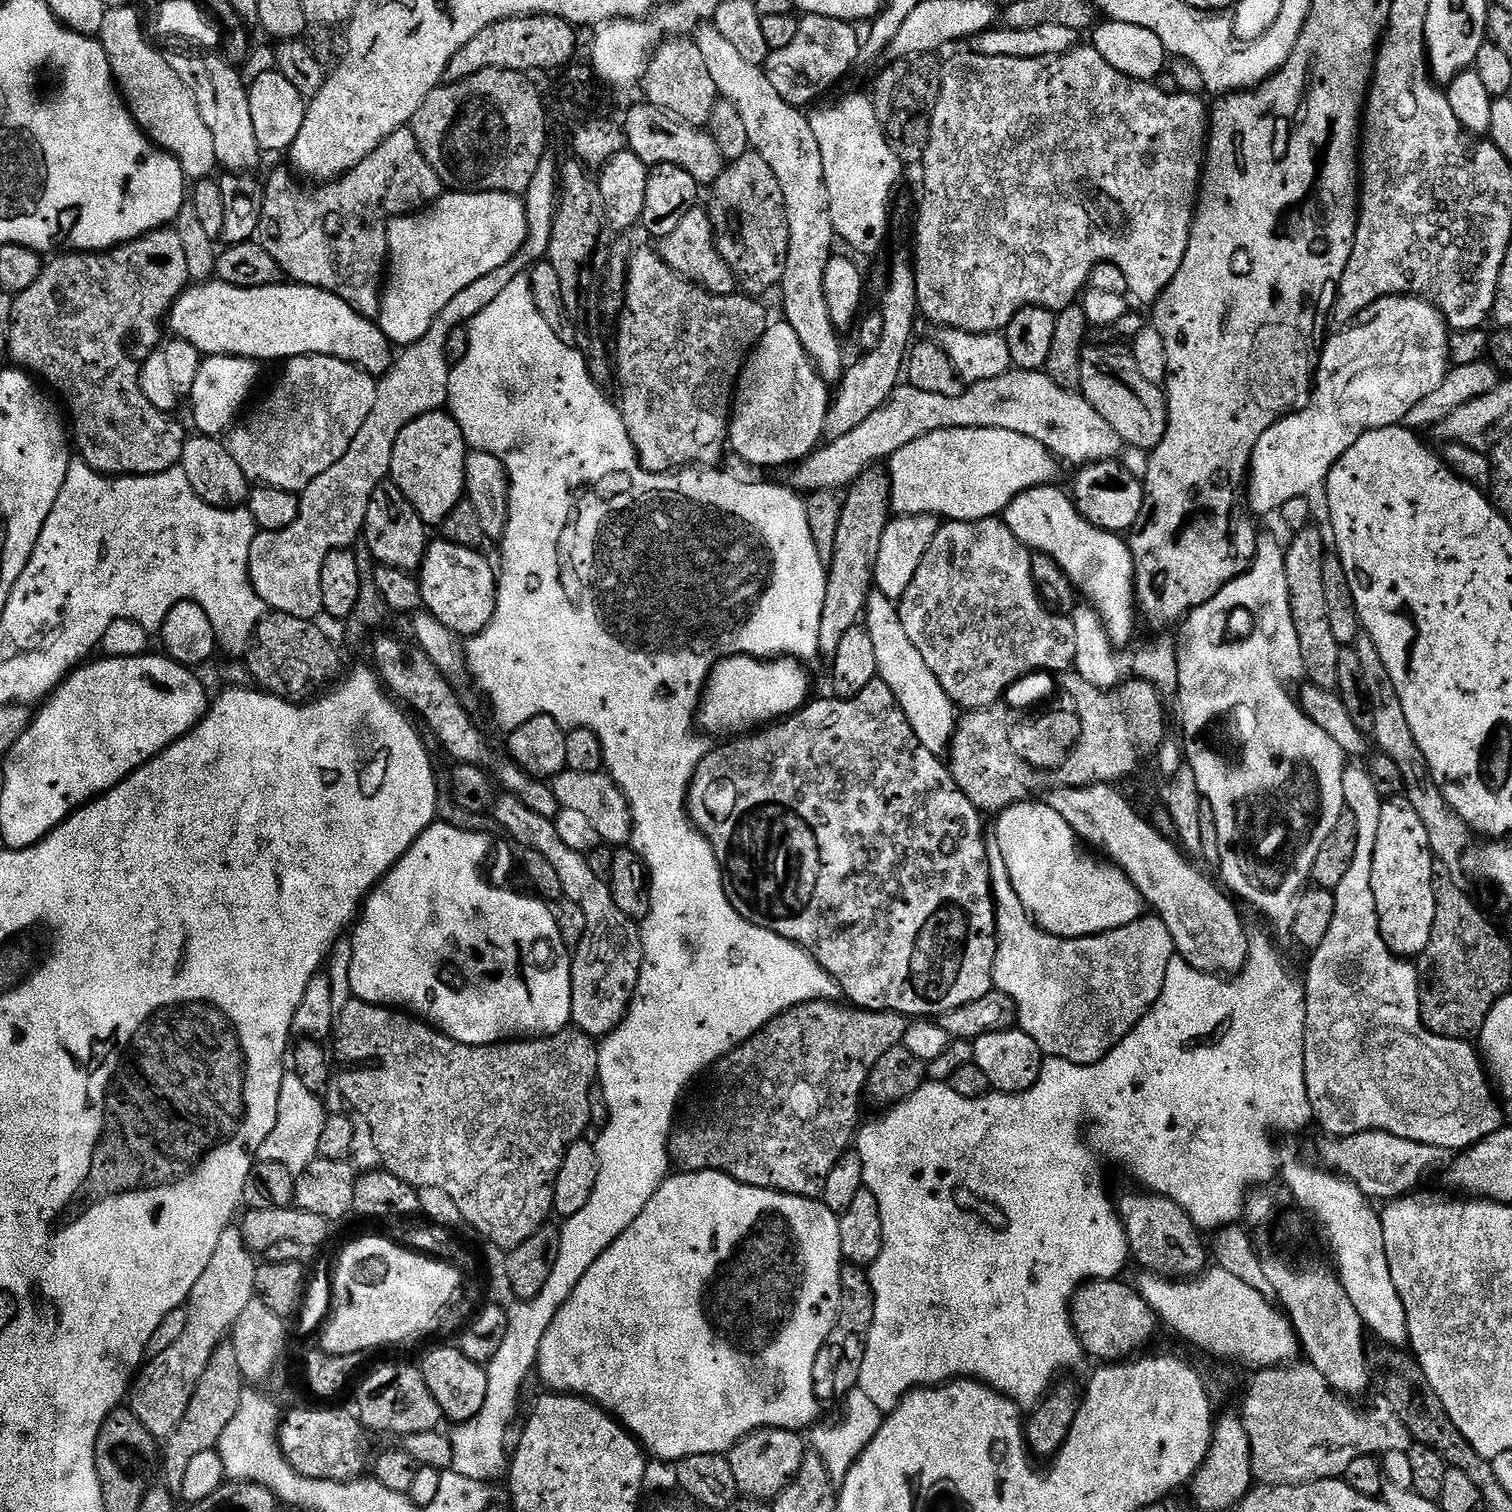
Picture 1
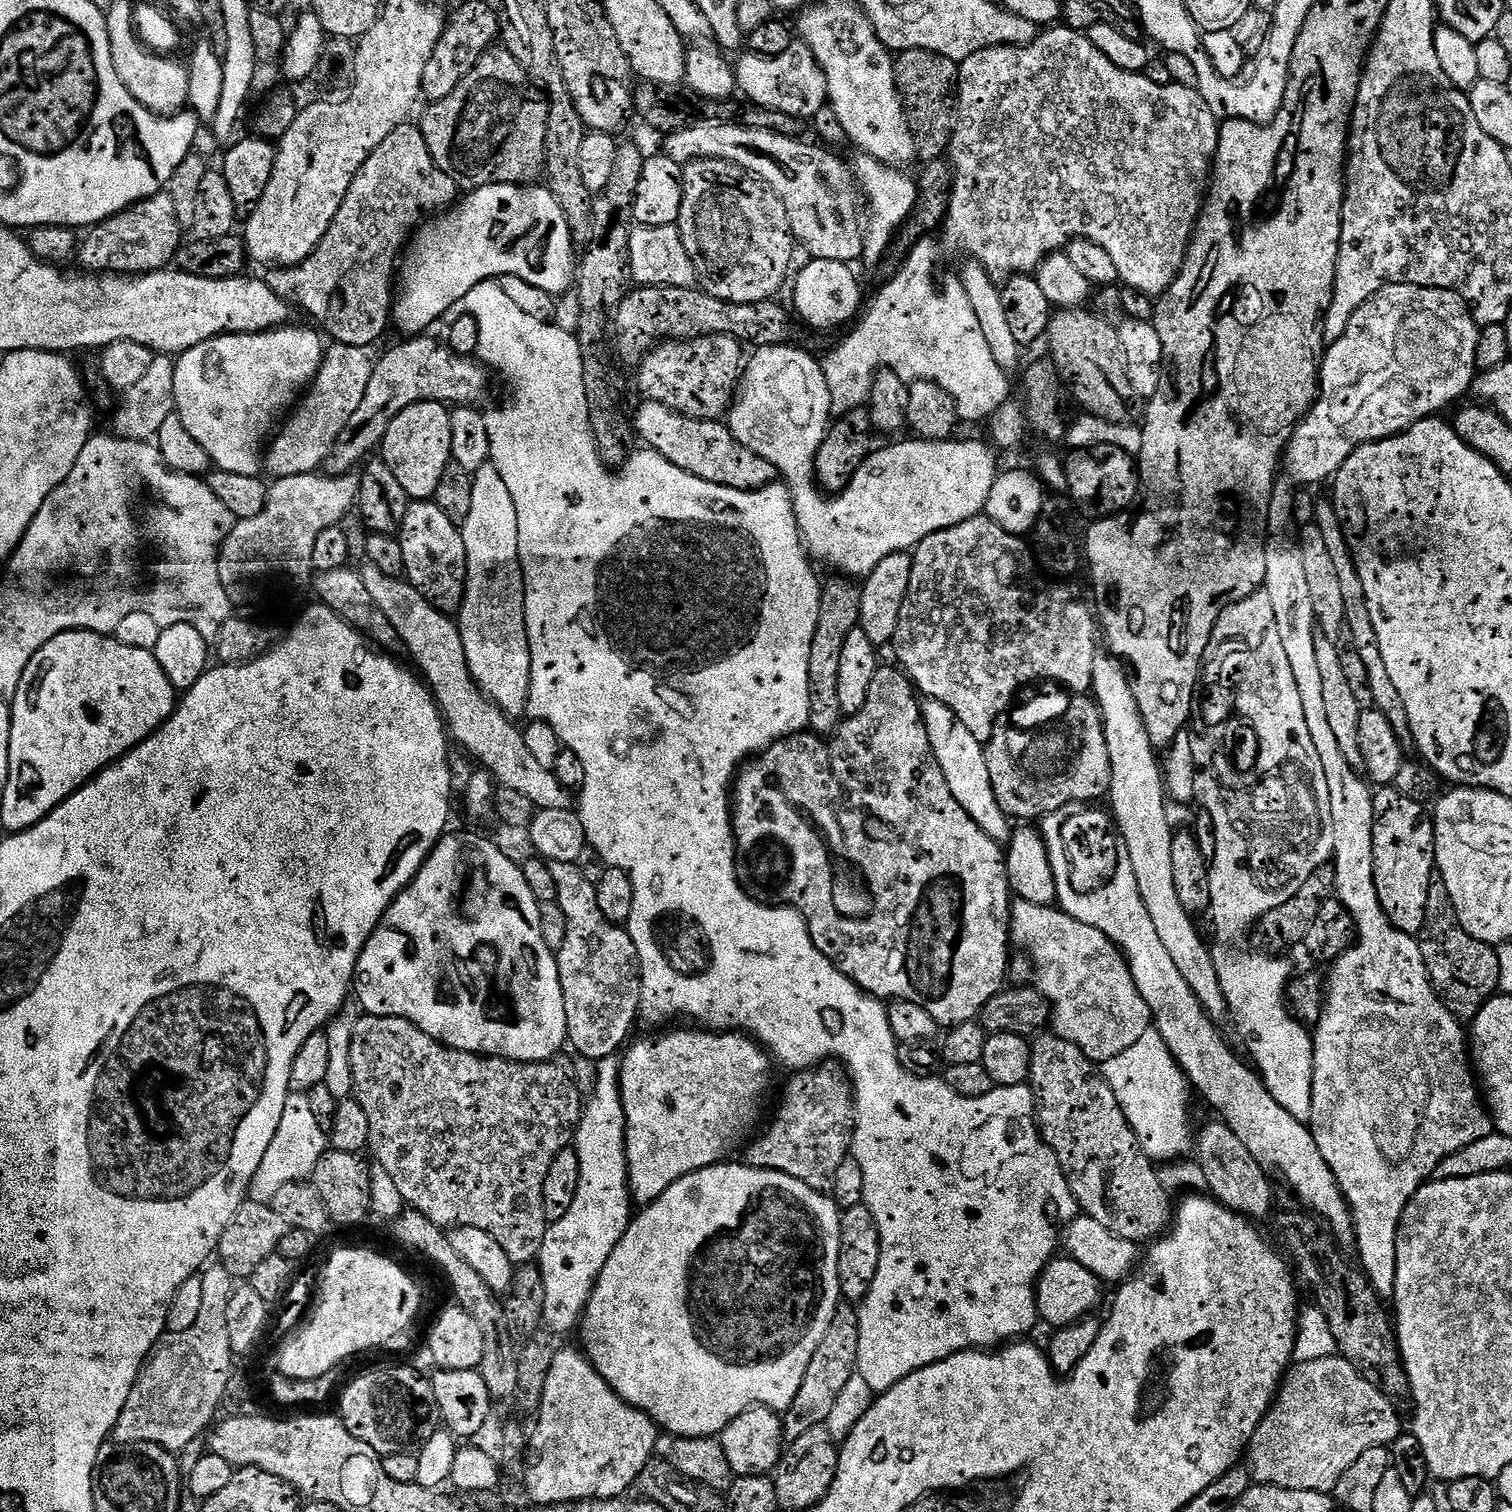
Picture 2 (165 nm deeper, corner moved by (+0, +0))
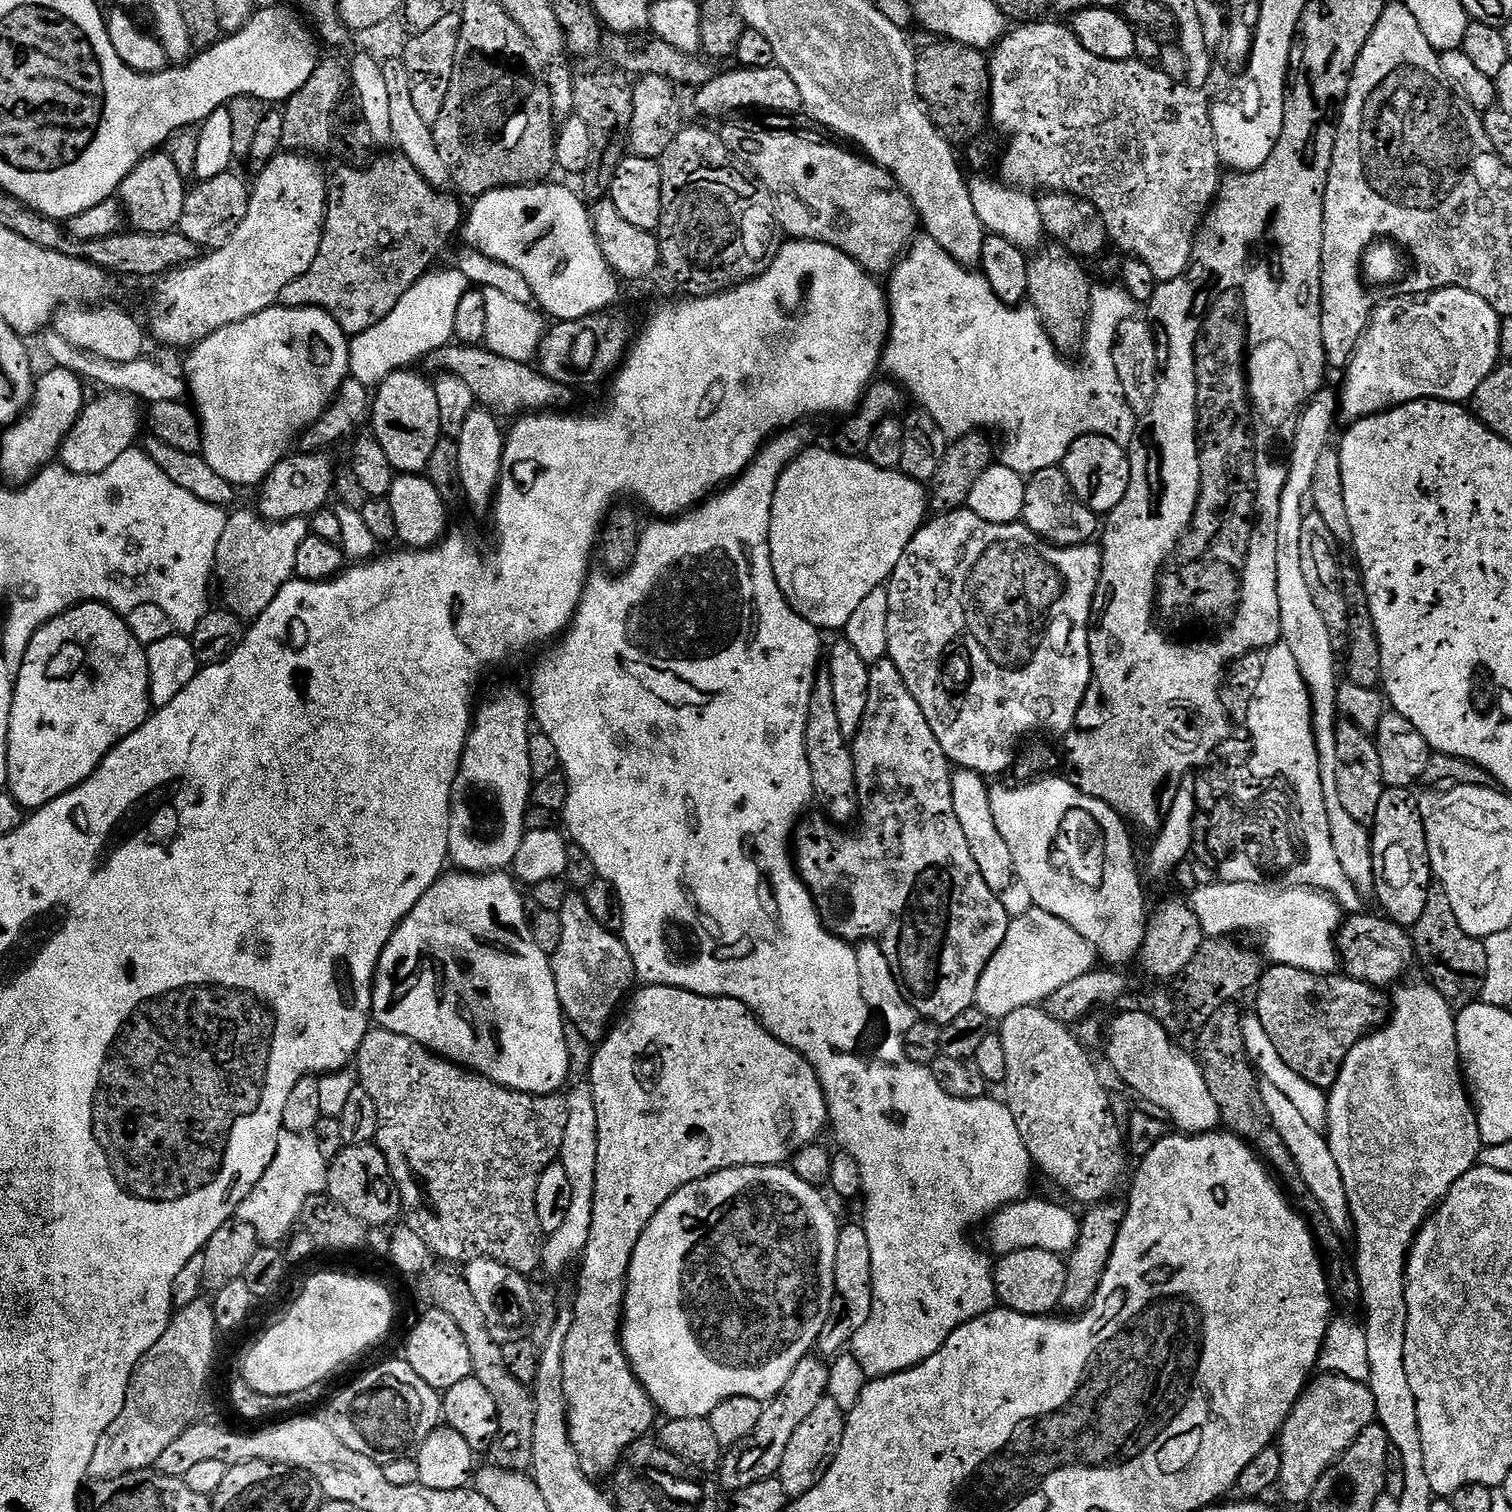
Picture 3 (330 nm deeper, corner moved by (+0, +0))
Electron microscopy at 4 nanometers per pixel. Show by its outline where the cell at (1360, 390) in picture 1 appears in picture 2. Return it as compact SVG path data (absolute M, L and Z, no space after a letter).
M1387 284L1382 290L1378 290L1362 306L1354 310L1350 322L1344 328L1342 338L1338 342L1327 345L1324 359L1320 365L1320 394L1316 398L1316 404L1311 412L1296 425L1292 439L1288 441L1288 447L1282 457L1283 471L1288 471L1287 479L1300 486L1312 486L1308 484L1320 484L1323 480L1331 481L1337 470L1354 454L1354 450L1362 444L1371 444L1373 440L1384 440L1387 436L1397 436L1407 428L1414 427L1420 420L1435 417L1447 404L1452 404L1463 392L1471 389L1472 381L1478 375L1476 367L1476 355L1478 354L1481 325L1472 319L1469 305L1457 292L1442 290L1441 288L1423 288L1413 284Z

